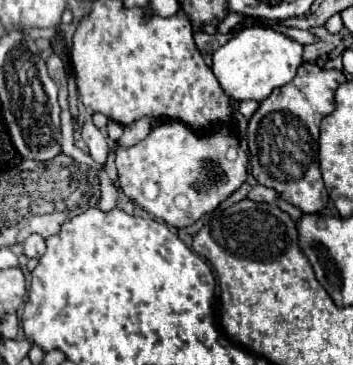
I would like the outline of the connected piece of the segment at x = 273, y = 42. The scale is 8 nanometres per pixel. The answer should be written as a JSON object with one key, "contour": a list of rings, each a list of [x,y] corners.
{"contour":[[[245,28],[225,46],[213,54],[213,74],[225,94],[233,100],[265,100],[275,88],[291,82],[297,68],[303,64],[303,44],[273,30],[273,28]]]}

